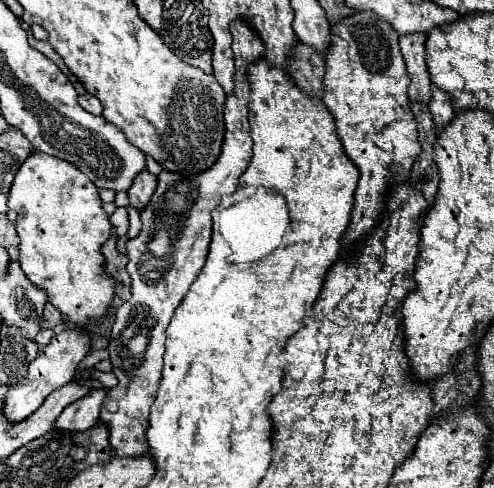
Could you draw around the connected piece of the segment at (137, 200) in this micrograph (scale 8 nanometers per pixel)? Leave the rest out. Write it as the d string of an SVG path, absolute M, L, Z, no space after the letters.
M143 172L141 176L137 176L137 180L133 182L133 188L129 190L129 204L141 212L141 208L145 208L153 196L157 188L157 178L151 176L149 172Z

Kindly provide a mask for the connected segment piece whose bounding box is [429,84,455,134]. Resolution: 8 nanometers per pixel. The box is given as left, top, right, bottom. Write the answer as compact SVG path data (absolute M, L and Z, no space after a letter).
M435 84L431 86L431 102L429 102L429 110L433 114L435 120L435 132L439 134L439 130L455 116L451 98L447 92L443 92L441 88L437 88Z

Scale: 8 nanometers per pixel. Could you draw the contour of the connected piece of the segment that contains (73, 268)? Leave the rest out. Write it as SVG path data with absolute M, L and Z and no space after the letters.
M33 152L15 176L9 208L19 214L19 264L25 276L47 292L47 302L61 312L65 324L83 328L91 320L103 320L115 298L115 282L105 274L101 254L101 246L111 238L111 222L93 182L73 164Z

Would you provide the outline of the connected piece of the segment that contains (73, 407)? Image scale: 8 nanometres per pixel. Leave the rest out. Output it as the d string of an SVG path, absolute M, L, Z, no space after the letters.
M95 388L93 392L89 392L89 396L85 396L85 400L79 400L77 404L69 404L65 412L61 412L61 416L55 420L53 430L61 430L61 432L89 430L91 426L97 424L103 398L105 392Z

